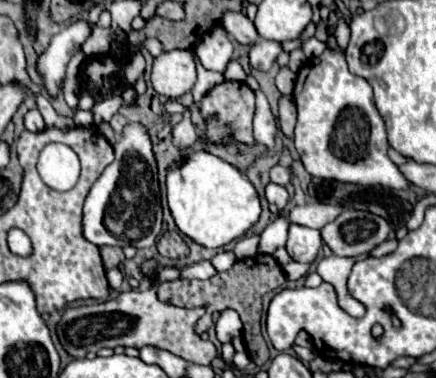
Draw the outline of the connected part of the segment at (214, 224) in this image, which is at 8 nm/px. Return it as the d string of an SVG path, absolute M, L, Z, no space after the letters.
M194 150L176 160L166 174L166 192L172 218L180 232L206 248L220 248L244 236L260 218L260 200L250 180L222 158Z

